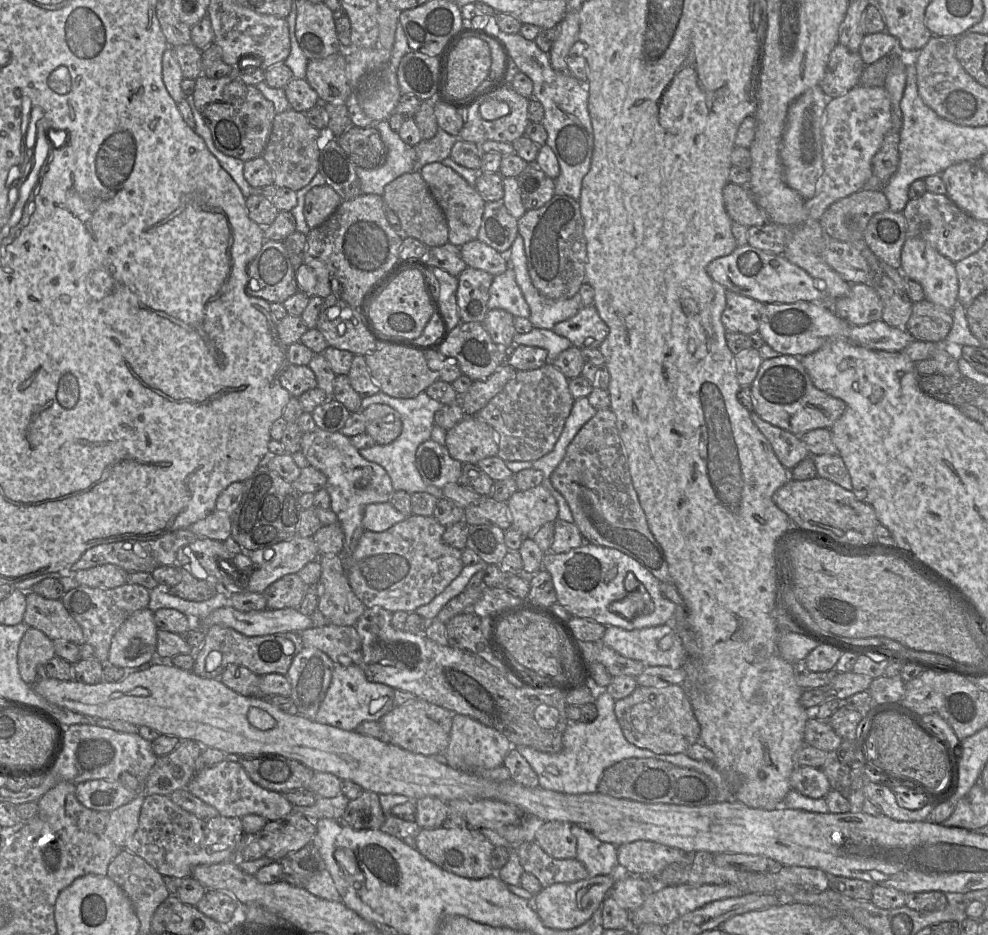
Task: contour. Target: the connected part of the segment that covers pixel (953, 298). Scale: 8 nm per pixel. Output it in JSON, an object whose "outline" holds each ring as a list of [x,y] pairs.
{"outline":[[[907,237],[901,251],[901,272],[909,279],[918,282],[924,291],[925,299],[951,311],[958,302],[959,283],[955,263],[940,254],[923,239]]]}

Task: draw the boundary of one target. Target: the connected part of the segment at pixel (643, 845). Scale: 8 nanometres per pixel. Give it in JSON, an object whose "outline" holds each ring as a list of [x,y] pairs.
{"outline":[[[638,840],[617,847],[618,863],[630,874],[652,879],[668,865],[681,861],[685,853],[647,840]]]}

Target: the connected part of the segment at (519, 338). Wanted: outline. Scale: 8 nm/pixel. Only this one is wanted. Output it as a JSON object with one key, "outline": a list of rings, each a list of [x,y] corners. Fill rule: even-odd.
{"outline":[[[533,328],[526,334],[516,333],[513,337],[514,345],[543,348],[547,351],[546,363],[553,364],[557,356],[572,346],[565,337],[557,335],[553,330]]]}

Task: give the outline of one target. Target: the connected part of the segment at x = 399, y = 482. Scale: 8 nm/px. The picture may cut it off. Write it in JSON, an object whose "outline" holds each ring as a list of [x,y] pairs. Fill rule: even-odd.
{"outline":[[[381,391],[375,395],[362,398],[362,410],[372,404],[385,404],[396,410],[402,421],[402,432],[397,439],[389,444],[375,444],[370,448],[359,449],[360,455],[366,460],[375,462],[385,469],[391,479],[394,491],[402,490],[410,495],[416,492],[427,492],[437,499],[444,497],[441,489],[435,486],[427,487],[425,485],[416,467],[417,448],[421,443],[431,439],[431,431],[435,425],[434,415],[444,404],[430,398],[425,391],[419,393],[414,398],[407,399],[390,397]]]}

